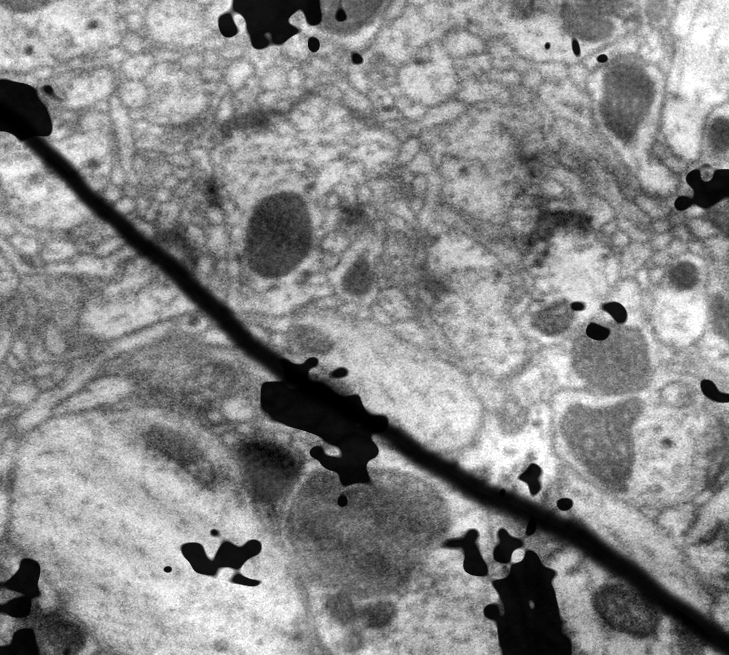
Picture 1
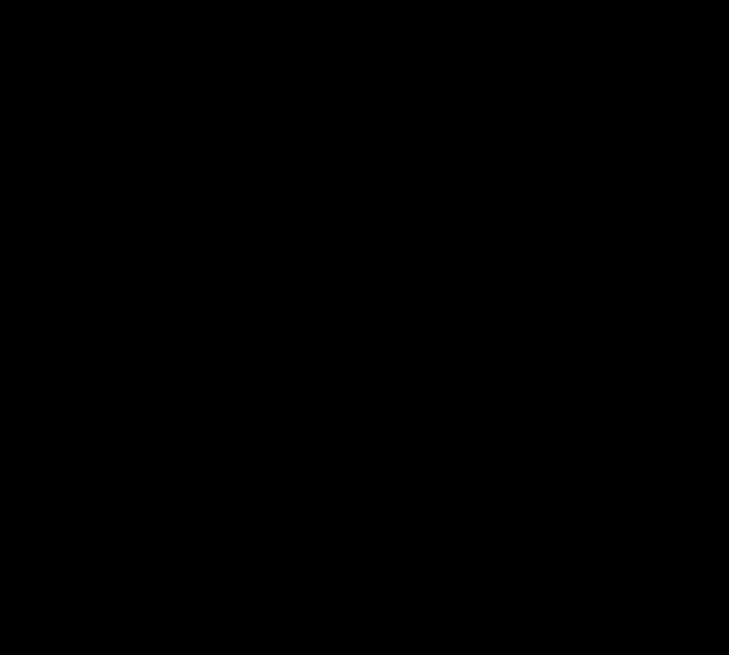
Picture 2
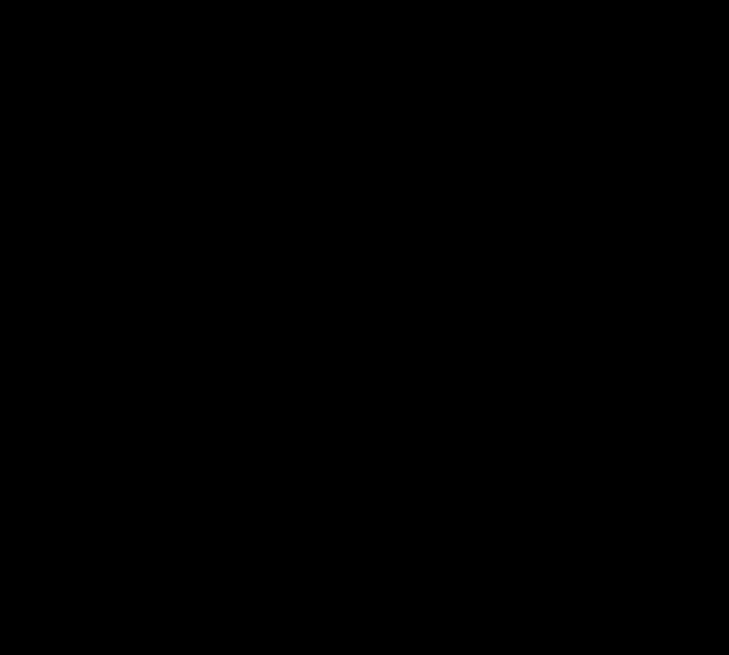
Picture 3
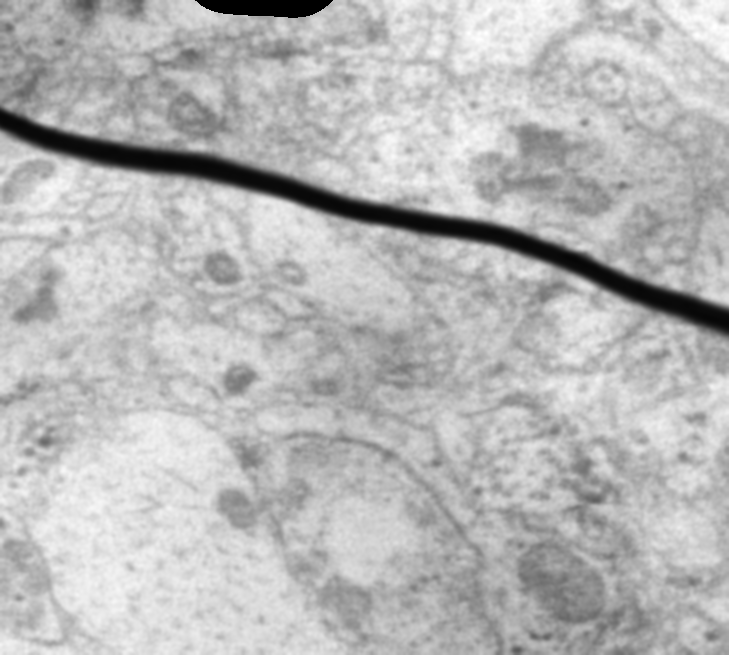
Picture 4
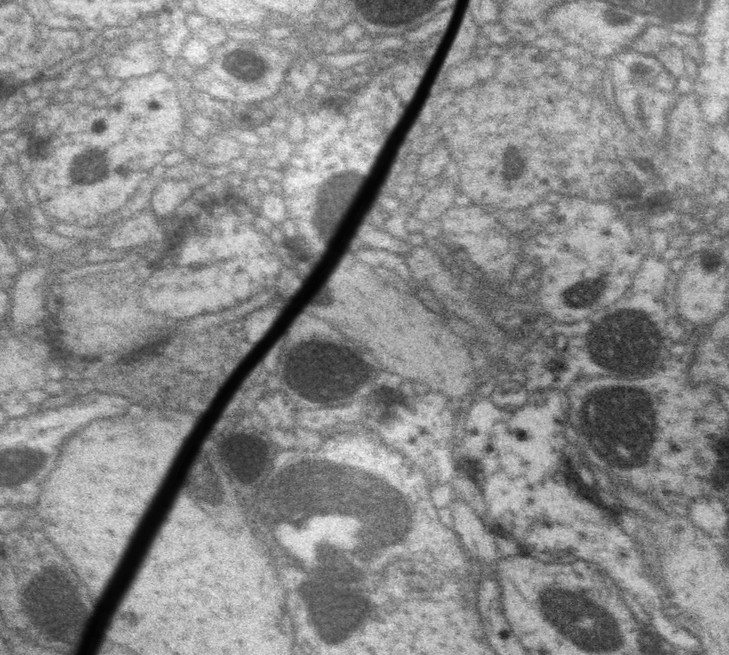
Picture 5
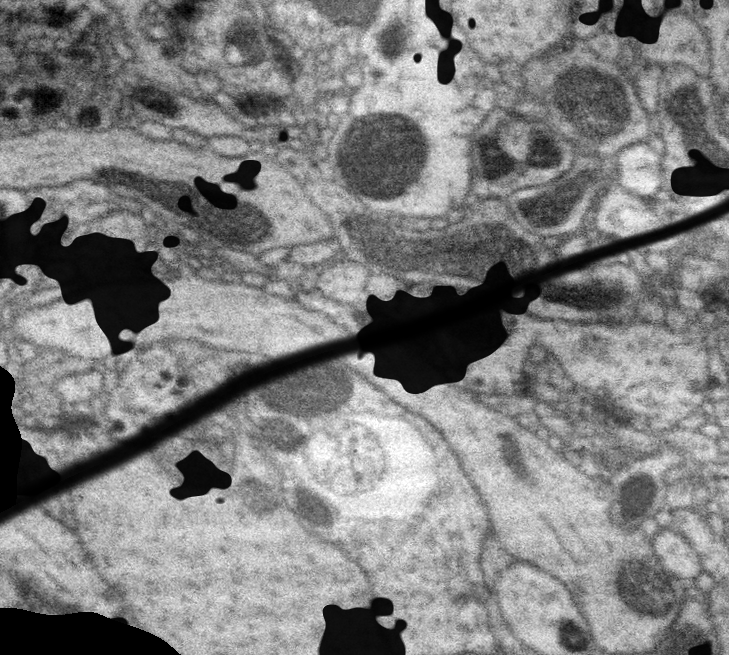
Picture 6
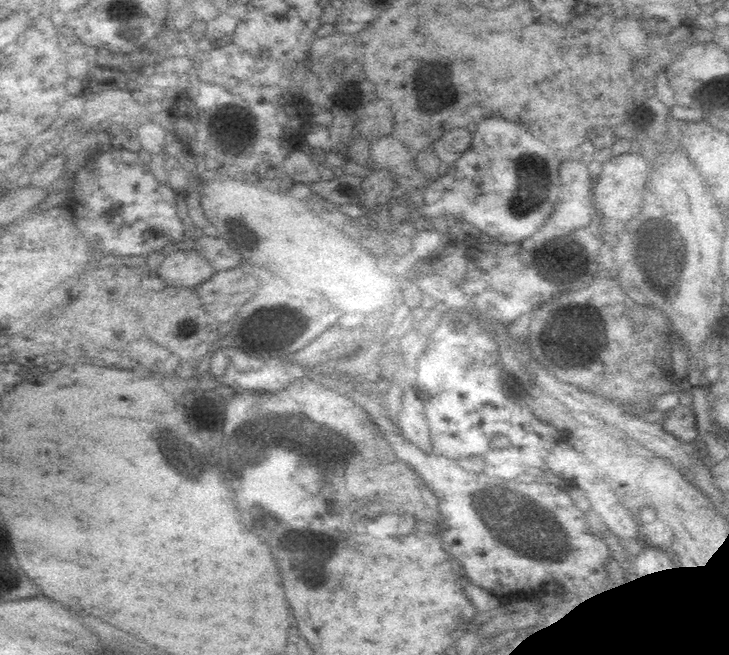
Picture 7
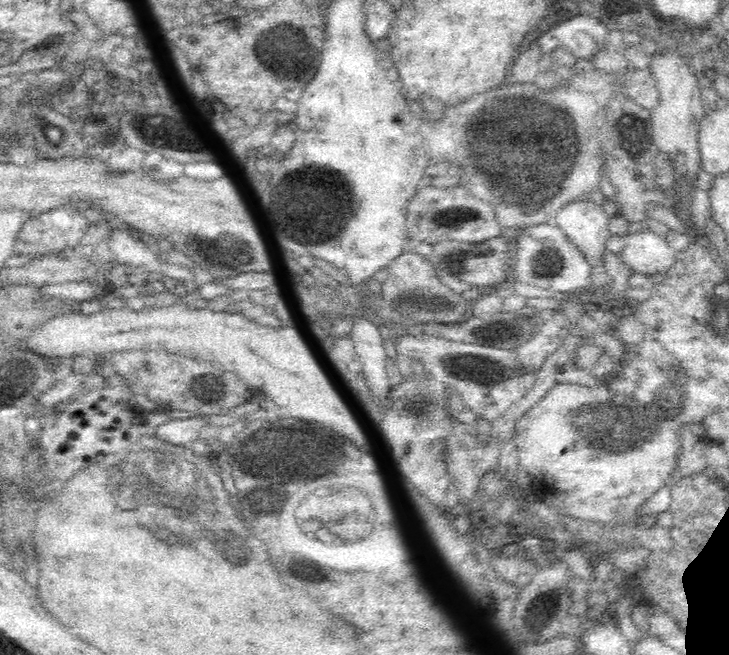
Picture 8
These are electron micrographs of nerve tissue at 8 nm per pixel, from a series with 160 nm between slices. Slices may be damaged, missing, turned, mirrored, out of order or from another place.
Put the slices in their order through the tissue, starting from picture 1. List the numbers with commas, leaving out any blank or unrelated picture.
1, 5, 7, 4, 8, 6

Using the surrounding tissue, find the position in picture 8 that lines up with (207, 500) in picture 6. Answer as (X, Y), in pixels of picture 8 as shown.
(183, 559)

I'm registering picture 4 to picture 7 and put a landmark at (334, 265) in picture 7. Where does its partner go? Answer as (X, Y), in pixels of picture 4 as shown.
(395, 320)

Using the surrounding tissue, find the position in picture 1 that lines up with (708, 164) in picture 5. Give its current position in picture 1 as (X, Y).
(682, 165)

